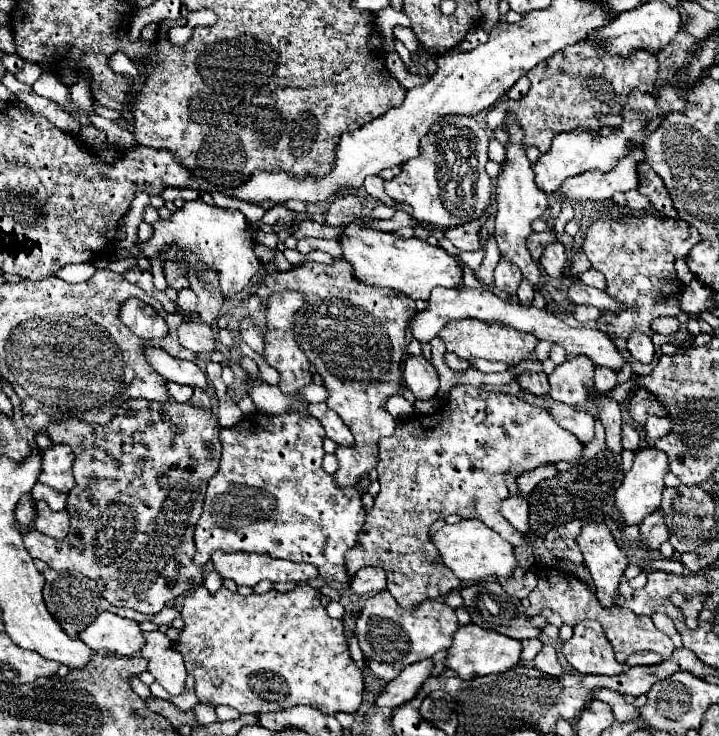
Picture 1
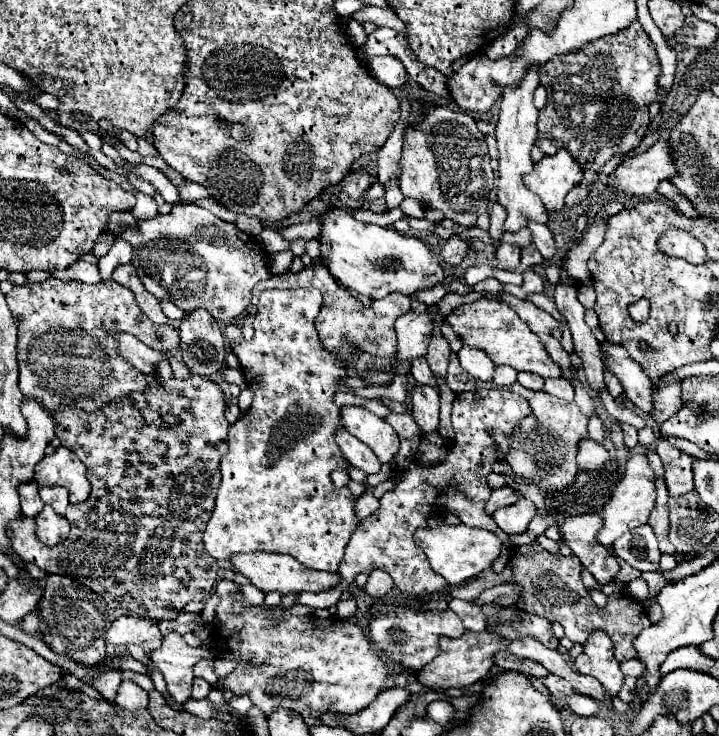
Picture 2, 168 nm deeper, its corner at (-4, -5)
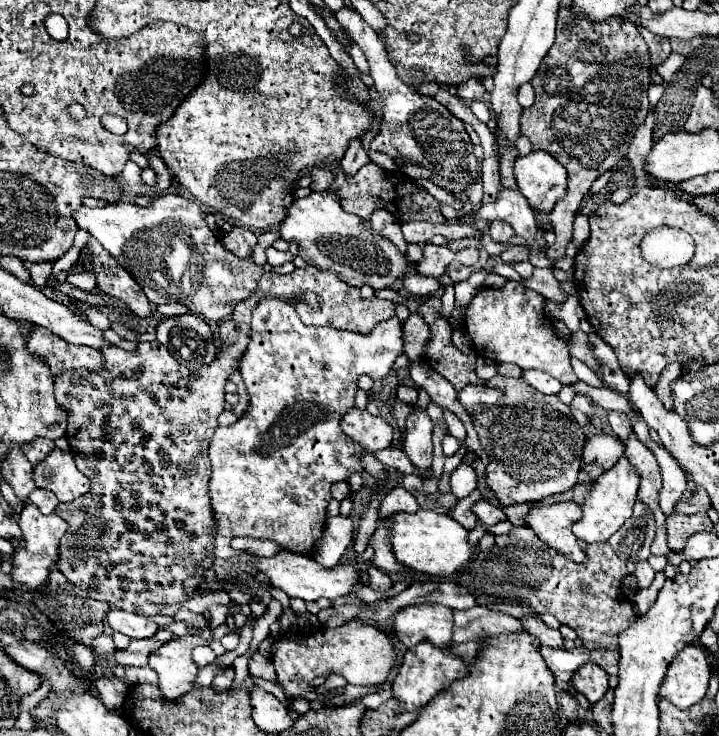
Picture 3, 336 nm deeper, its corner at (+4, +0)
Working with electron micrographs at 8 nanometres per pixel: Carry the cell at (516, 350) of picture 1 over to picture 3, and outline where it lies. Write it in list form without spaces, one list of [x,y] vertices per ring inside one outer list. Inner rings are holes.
[[[506,282],[504,288],[482,288],[464,310],[464,328],[478,356],[496,364],[512,362],[522,370],[544,370],[562,384],[576,384],[578,378],[570,366],[568,346],[554,334],[552,322],[542,308],[544,296],[518,282]]]

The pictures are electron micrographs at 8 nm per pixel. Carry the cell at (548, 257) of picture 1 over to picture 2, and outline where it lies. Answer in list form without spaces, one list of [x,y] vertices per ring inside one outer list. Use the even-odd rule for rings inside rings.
[[[528,221],[526,227],[530,229],[530,233],[532,233],[532,243],[534,243],[536,249],[542,253],[542,257],[544,257],[544,259],[554,257],[556,245],[554,245],[554,237],[552,237],[548,225],[536,223],[536,221]]]

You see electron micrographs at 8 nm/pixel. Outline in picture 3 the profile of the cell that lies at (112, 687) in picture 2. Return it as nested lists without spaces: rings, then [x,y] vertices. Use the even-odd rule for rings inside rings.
[[[104,678],[104,680],[96,680],[96,688],[102,692],[102,700],[108,708],[112,706],[122,706],[124,704],[124,698],[128,694],[128,688],[124,684],[124,680],[120,678]]]

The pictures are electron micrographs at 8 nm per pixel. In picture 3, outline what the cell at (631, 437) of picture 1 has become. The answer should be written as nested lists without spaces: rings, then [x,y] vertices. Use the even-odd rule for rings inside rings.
[[[608,412],[608,424],[610,424],[614,436],[620,438],[622,442],[628,440],[628,436],[632,434],[632,424],[626,418],[626,414],[622,414],[622,412]]]

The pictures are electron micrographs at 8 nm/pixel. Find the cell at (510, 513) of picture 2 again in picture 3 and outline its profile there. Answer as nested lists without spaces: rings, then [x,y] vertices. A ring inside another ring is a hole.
[[[480,500],[480,502],[476,502],[476,504],[472,506],[472,510],[474,510],[474,514],[480,518],[480,522],[486,524],[486,526],[494,526],[494,524],[498,524],[498,522],[508,520],[506,514],[502,512],[502,508],[490,504],[488,500]]]

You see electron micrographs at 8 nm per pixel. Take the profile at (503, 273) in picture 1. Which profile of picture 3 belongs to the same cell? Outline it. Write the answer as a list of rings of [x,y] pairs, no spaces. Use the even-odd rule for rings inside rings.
[[[494,220],[492,226],[490,226],[490,236],[492,236],[494,242],[498,242],[498,244],[508,244],[508,240],[514,236],[514,230],[512,230],[508,224],[504,224],[504,222],[500,222],[500,220]]]

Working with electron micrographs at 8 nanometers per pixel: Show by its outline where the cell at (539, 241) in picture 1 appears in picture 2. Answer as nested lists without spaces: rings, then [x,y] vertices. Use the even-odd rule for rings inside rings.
[[[528,245],[528,247],[524,247],[522,249],[522,259],[520,259],[520,263],[524,265],[524,267],[534,267],[534,265],[540,265],[544,259],[542,259],[542,255],[540,255],[540,251],[534,247],[534,245]]]

